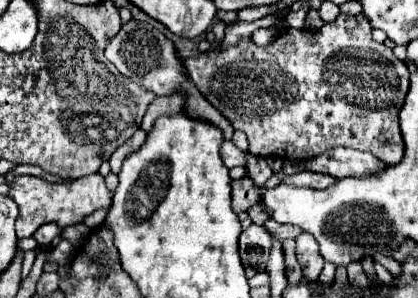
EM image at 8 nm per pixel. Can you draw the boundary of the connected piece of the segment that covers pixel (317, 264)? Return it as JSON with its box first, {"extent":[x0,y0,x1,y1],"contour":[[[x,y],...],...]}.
{"extent":[297,233,323,281],"contour":[[[301,233],[297,239],[297,259],[299,259],[299,265],[303,269],[303,275],[309,279],[309,281],[315,281],[323,269],[323,257],[319,253],[319,245],[317,241],[309,235],[309,233]]]}

